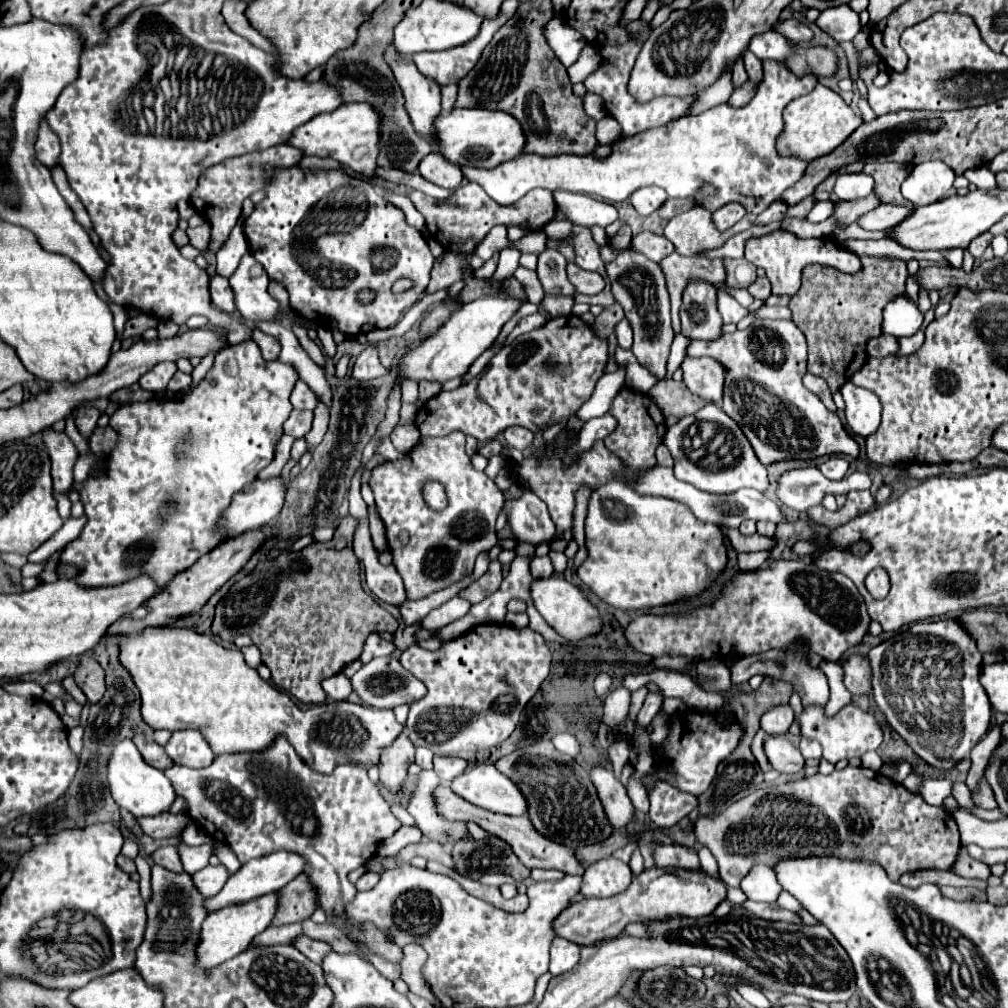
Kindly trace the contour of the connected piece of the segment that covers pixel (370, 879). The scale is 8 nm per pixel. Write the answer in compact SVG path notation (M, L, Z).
M365 872L359 880L357 880L357 890L371 890L381 878L381 872Z

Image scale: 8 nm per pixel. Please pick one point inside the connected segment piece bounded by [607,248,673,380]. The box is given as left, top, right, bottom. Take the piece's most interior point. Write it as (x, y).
(639, 286)

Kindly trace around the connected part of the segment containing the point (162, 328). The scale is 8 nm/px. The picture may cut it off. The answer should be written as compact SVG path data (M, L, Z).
M159 322L157 332L159 332L159 338L173 338L175 334L179 334L179 326L175 322Z

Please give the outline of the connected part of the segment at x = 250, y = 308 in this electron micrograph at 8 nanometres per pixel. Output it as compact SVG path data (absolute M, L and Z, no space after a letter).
M251 254L241 258L241 264L229 276L229 286L235 294L235 308L245 320L255 322L257 318L283 318L279 302L267 292L269 278Z

